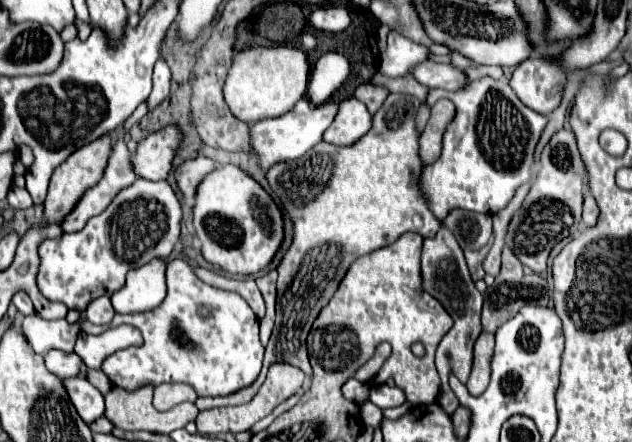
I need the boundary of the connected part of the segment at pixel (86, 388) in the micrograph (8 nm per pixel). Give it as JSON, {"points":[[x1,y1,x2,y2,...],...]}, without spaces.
{"points":[[70,378,64,382,66,382,66,390,70,394,70,400,76,406,76,410,84,422,90,424,104,416,104,410,106,410,104,394,96,386,92,386,86,378]]}

